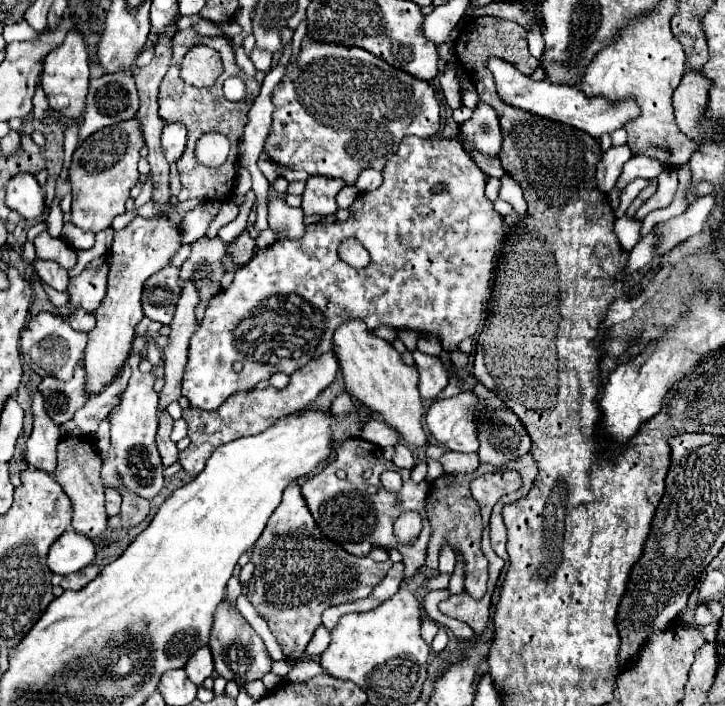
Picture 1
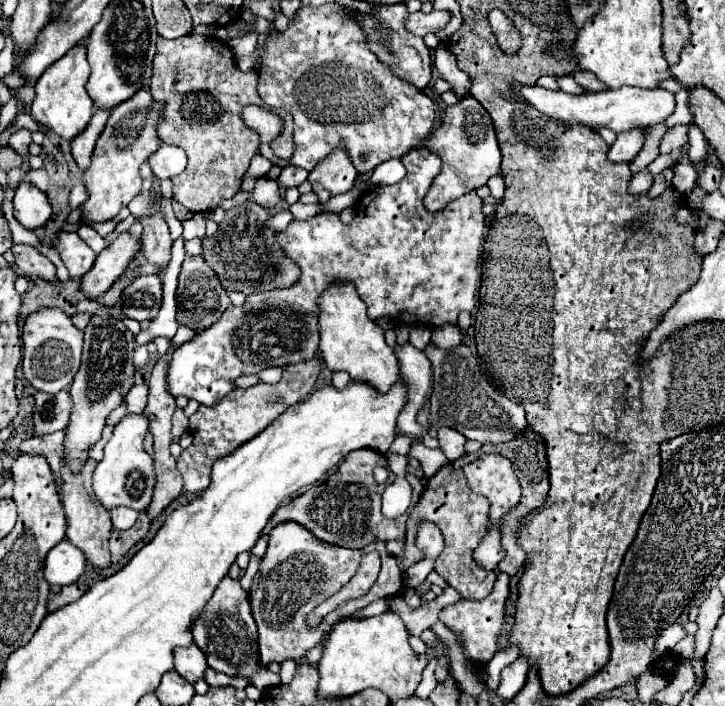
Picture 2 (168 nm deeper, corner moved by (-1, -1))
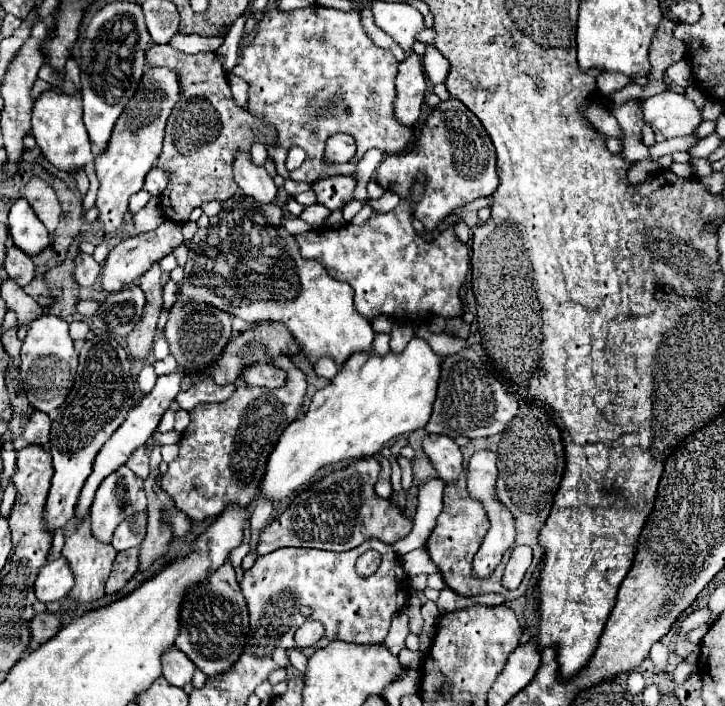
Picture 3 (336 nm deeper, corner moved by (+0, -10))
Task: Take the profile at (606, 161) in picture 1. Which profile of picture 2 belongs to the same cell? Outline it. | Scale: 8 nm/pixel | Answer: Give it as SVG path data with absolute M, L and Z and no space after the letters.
M632 129L632 131L618 133L614 145L608 151L608 159L612 163L630 163L638 155L642 145L644 145L642 129Z

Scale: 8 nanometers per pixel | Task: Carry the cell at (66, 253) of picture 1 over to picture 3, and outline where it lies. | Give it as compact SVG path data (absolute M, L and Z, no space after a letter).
M83 252L77 256L73 278L79 286L95 286L99 272L101 272L101 266L93 260L93 256L83 254Z

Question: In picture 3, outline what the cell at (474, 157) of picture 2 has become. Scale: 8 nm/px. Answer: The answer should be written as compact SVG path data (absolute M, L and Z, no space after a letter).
M449 98L439 102L425 120L425 126L409 152L389 154L375 176L381 188L395 192L399 198L409 198L411 188L417 182L417 174L425 174L425 192L417 204L413 204L413 216L423 222L425 232L433 232L437 224L449 216L455 208L467 202L491 196L499 186L495 170L495 148L489 134L473 112L463 102Z

